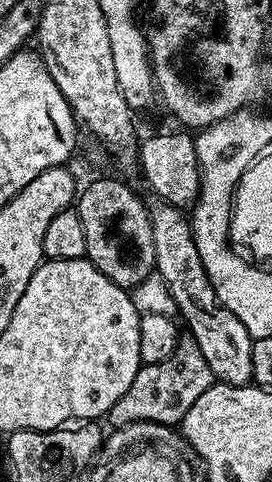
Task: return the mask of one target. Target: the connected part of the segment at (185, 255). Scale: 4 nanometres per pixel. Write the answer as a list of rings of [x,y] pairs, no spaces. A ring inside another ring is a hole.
[[[156,200],[153,203],[150,213],[154,232],[155,273],[166,280],[166,288],[170,288],[170,296],[174,296],[179,317],[184,317],[189,328],[187,331],[210,365],[213,379],[235,386],[249,385],[253,374],[253,338],[237,316],[218,300],[213,284],[206,275],[198,246],[194,244],[189,215],[181,207],[169,206],[167,202]]]

